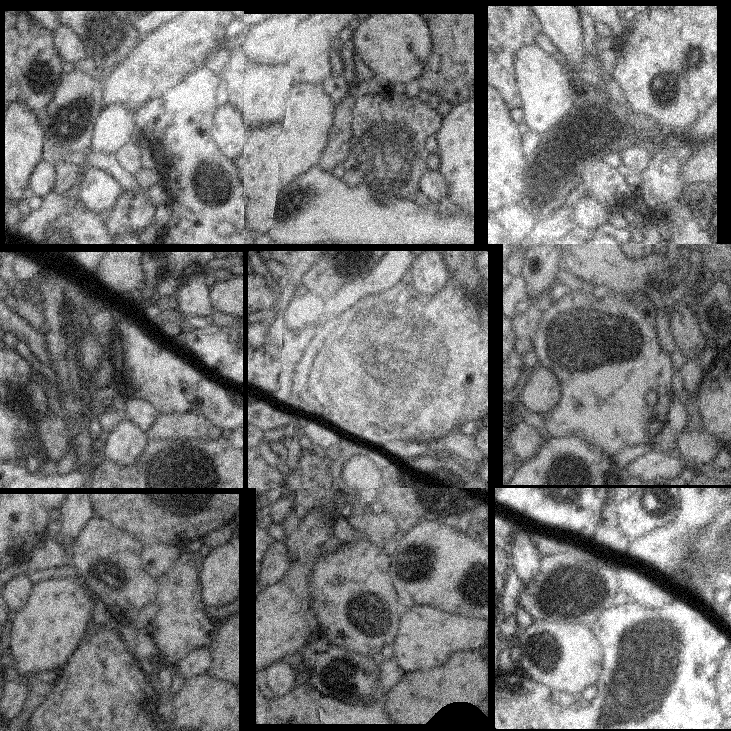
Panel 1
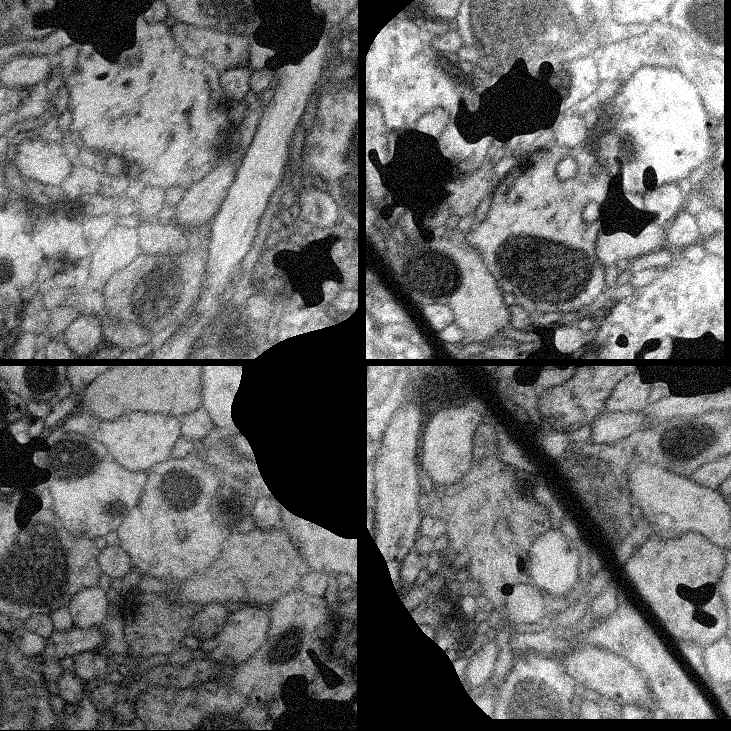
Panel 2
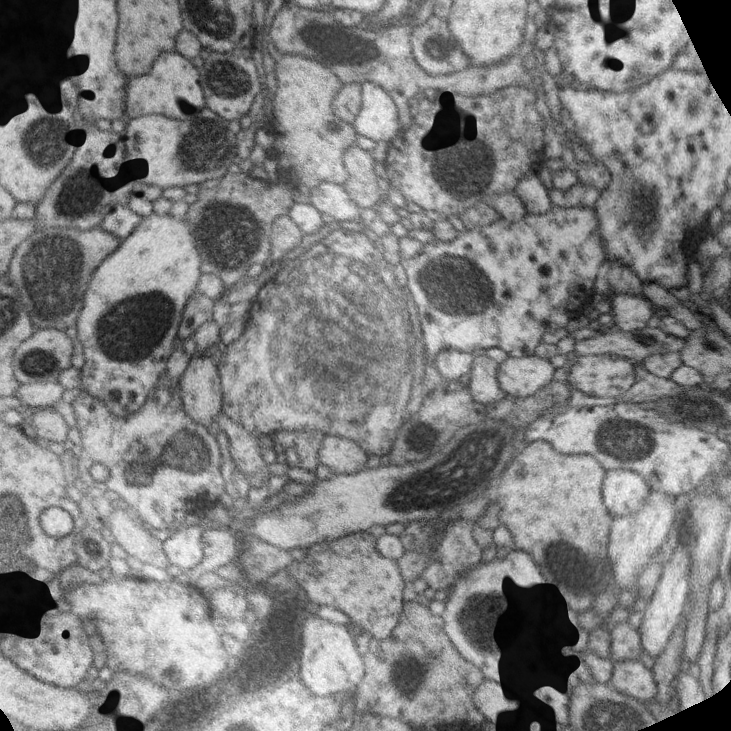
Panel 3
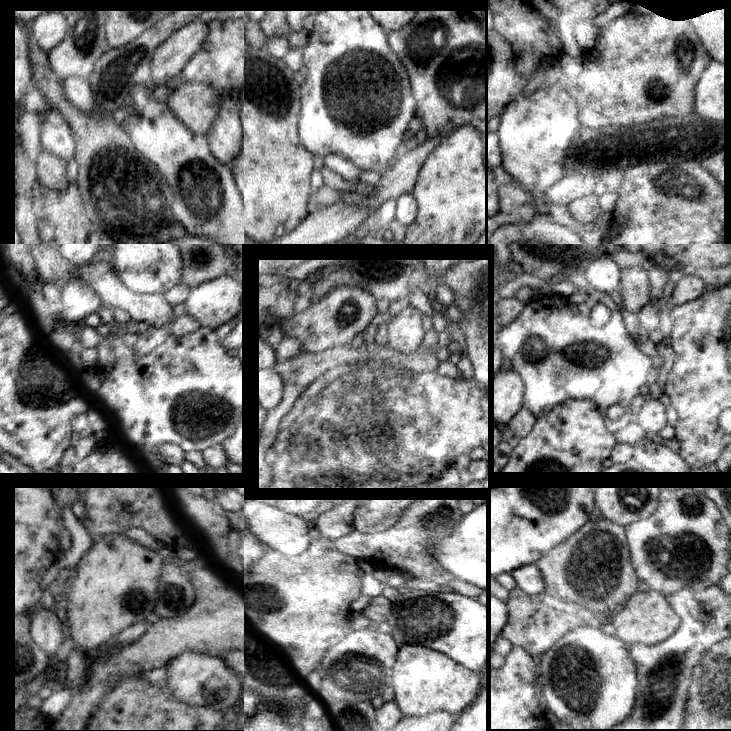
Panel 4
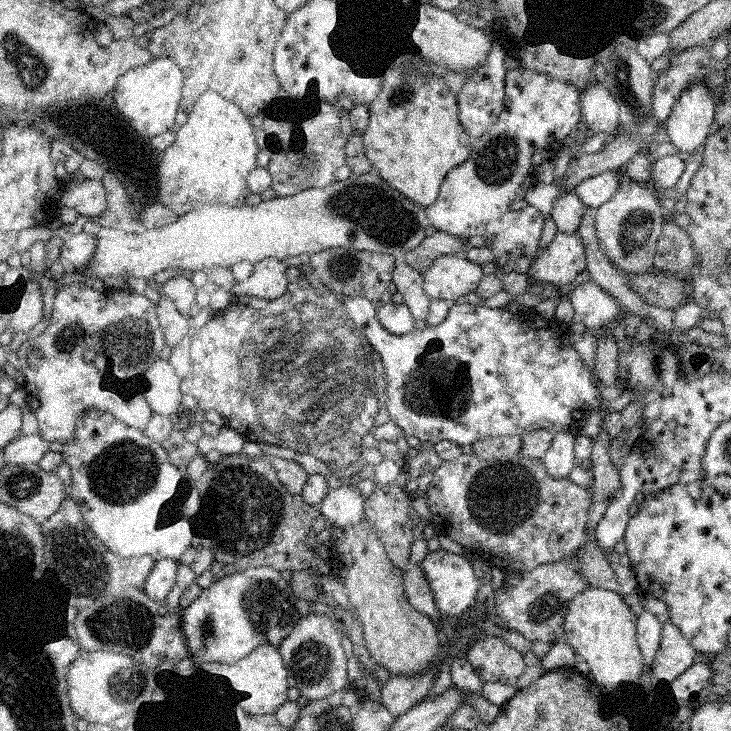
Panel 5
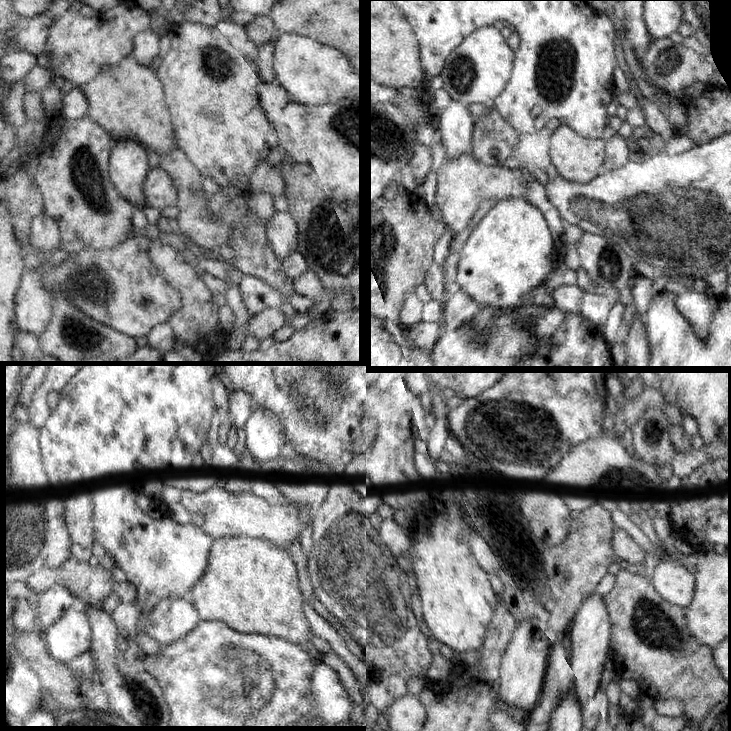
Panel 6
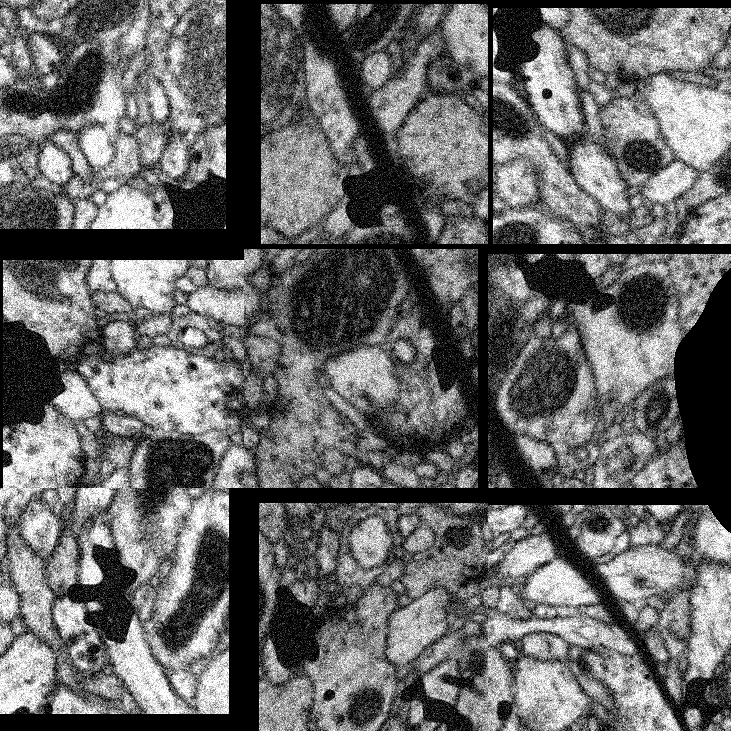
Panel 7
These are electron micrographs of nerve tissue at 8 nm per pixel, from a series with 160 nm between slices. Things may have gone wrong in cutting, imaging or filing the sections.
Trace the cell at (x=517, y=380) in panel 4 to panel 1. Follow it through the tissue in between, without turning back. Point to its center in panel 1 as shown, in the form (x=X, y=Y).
(x=543, y=390)

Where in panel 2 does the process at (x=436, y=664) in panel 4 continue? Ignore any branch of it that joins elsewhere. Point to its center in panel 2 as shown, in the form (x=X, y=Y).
(x=137, y=439)

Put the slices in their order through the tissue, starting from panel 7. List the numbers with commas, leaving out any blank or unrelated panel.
7, 6, 2, 1, 5, 3, 4

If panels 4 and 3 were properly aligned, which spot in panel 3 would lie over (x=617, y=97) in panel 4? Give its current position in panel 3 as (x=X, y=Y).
(x=278, y=725)

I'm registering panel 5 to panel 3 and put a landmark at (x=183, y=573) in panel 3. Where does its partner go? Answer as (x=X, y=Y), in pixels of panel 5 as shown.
(x=61, y=232)

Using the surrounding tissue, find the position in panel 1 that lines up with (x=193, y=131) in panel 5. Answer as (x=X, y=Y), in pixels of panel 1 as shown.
(x=502, y=126)

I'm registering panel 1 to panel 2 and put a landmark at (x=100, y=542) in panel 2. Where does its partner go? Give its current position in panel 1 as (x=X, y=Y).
(x=399, y=533)

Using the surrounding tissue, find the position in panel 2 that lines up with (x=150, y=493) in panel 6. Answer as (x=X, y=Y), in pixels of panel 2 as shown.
(x=70, y=204)

